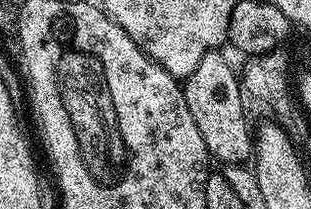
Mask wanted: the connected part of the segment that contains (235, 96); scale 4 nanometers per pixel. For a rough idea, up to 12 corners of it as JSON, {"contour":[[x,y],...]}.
{"contour":[[219,50],[182,81],[212,161],[255,150],[240,73]]}

